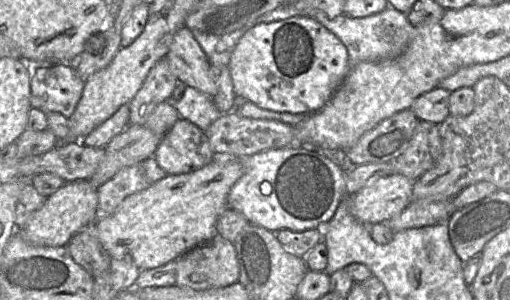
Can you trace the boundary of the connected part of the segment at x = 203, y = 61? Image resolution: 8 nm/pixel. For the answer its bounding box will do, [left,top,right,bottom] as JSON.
[165,25,217,97]

